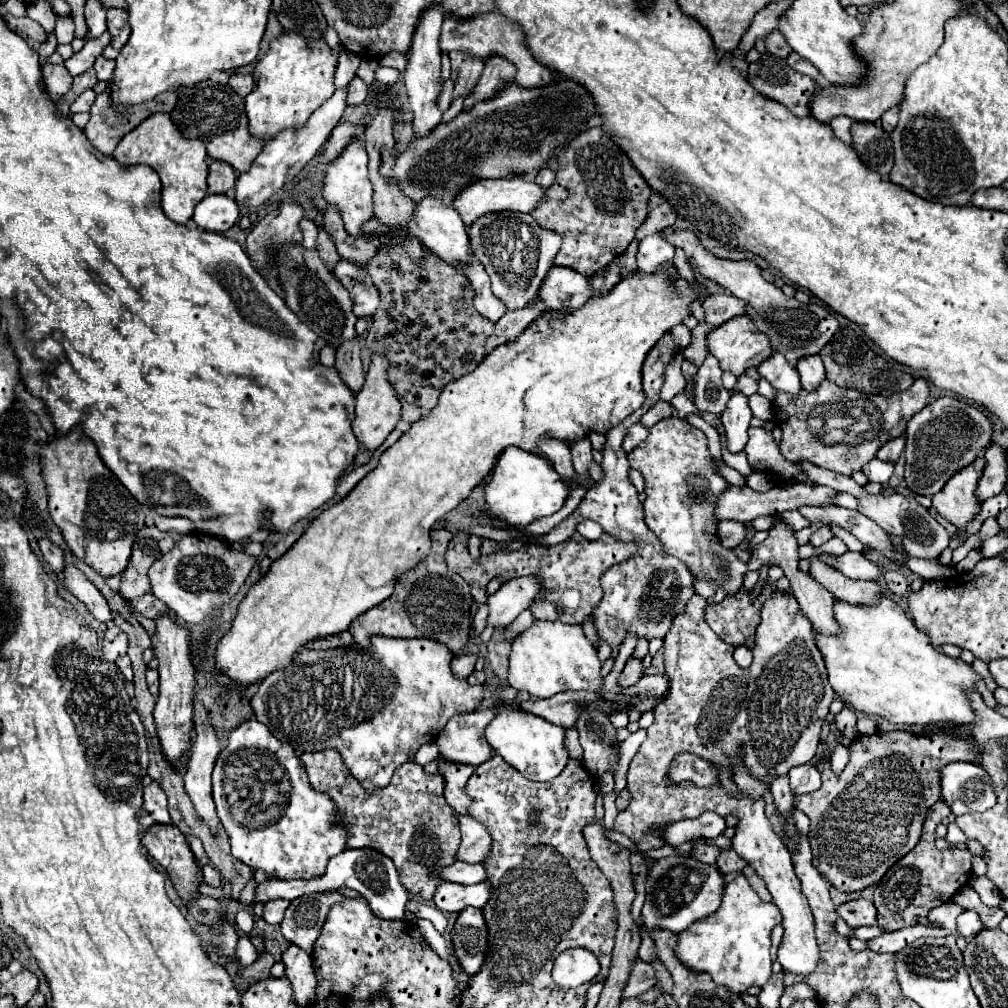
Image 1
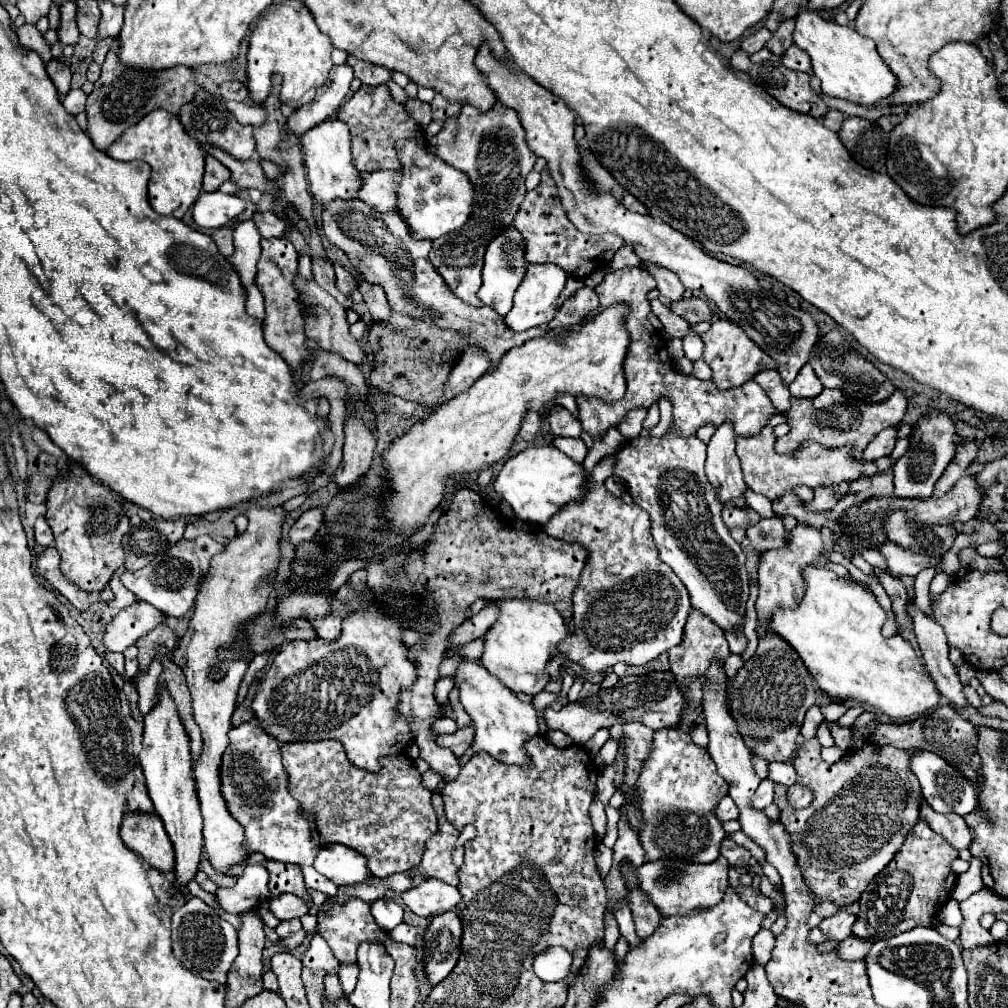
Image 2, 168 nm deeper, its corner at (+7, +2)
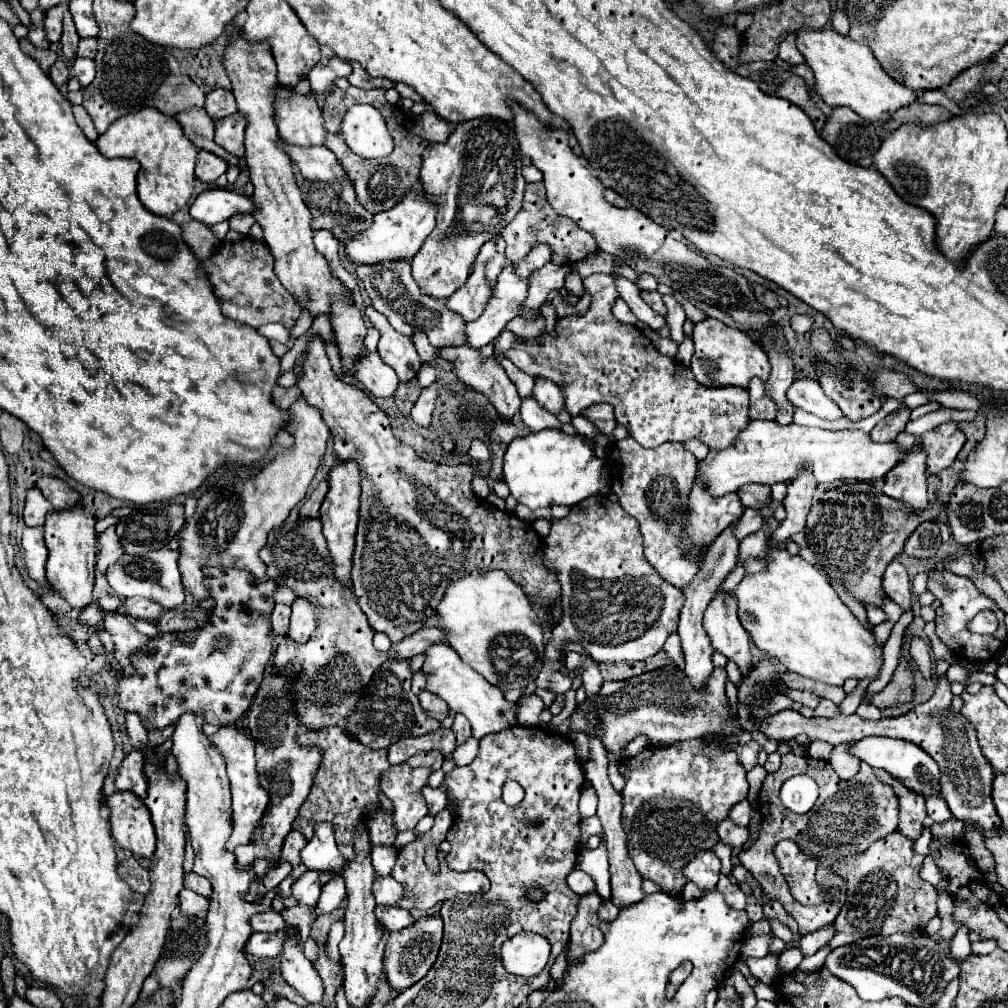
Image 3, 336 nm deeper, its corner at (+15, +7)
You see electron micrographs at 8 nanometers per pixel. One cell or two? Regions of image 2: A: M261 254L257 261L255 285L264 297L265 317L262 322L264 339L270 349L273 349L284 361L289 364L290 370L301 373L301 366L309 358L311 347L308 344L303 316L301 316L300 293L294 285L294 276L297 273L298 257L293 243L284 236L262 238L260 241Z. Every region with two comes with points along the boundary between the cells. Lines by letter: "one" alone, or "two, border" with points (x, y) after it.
A: one

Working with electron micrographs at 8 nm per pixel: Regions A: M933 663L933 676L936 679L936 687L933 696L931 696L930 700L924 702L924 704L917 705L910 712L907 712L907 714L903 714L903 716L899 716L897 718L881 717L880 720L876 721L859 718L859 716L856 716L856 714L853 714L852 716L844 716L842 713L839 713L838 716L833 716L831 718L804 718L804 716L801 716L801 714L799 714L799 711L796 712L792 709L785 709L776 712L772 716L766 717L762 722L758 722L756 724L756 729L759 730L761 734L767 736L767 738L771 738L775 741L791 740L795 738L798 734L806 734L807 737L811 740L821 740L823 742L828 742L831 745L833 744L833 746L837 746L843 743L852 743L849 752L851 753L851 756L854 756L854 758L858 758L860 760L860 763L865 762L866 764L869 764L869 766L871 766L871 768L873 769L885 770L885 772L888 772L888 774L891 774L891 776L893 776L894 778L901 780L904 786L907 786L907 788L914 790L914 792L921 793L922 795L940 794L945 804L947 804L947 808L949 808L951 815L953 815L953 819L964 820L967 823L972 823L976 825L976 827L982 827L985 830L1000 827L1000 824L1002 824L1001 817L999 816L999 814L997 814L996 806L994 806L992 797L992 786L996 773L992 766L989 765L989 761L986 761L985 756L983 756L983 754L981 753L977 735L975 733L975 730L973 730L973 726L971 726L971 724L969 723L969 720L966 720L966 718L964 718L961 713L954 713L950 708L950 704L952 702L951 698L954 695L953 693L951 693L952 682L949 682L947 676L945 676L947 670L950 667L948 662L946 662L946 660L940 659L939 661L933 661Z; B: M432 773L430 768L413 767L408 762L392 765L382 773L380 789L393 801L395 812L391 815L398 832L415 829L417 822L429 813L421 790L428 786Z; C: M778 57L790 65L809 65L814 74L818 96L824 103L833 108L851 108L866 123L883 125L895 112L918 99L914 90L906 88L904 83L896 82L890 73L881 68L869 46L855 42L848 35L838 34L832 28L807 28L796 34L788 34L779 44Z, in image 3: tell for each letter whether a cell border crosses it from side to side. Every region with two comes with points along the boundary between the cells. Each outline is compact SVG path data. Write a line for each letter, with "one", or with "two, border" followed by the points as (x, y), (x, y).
A: two, border (852, 743), (871, 735), (896, 737), (916, 743), (936, 763), (940, 771), (940, 793)
B: one
C: two, border (796, 34), (795, 44), (804, 62)

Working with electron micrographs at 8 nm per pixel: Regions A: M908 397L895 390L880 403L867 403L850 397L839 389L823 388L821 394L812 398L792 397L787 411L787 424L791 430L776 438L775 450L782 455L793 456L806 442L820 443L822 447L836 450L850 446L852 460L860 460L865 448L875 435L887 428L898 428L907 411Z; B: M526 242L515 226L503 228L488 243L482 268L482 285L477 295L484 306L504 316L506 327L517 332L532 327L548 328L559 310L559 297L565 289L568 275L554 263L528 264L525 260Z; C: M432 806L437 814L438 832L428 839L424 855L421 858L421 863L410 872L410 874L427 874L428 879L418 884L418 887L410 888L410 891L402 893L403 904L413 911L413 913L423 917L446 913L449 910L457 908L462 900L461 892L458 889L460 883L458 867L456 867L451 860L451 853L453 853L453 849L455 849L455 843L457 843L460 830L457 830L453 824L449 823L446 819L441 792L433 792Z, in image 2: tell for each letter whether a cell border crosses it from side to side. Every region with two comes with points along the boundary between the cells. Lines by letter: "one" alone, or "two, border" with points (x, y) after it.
A: one
B: two, border (528, 264), (524, 278), (514, 291), (512, 306), (504, 316)
C: two, border (428, 878), (437, 878), (457, 886)

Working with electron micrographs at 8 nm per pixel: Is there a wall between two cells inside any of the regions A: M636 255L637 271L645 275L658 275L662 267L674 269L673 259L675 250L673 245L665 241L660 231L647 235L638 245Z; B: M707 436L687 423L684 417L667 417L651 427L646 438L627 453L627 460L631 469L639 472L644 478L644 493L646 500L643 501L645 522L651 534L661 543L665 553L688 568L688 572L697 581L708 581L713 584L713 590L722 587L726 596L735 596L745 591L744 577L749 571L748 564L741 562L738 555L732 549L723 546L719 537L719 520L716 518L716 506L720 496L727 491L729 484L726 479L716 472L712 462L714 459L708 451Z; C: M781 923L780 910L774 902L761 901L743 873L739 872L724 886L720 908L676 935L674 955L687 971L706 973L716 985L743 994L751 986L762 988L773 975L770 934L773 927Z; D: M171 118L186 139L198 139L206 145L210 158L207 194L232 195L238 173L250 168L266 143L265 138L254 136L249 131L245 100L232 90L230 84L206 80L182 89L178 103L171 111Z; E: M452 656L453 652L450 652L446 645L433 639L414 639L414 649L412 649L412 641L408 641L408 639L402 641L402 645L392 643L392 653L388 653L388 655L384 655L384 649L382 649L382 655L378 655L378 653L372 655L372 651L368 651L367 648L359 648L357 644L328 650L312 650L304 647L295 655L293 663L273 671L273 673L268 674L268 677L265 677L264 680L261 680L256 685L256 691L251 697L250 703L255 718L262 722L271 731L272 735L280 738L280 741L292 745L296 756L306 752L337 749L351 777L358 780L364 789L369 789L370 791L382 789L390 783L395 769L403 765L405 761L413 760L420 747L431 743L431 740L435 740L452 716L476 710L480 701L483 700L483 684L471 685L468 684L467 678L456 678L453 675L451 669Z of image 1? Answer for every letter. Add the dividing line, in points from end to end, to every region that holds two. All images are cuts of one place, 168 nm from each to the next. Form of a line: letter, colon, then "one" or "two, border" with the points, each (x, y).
A: one
B: one
C: one
D: two, border (210, 160), (223, 160), (237, 173)
E: one

